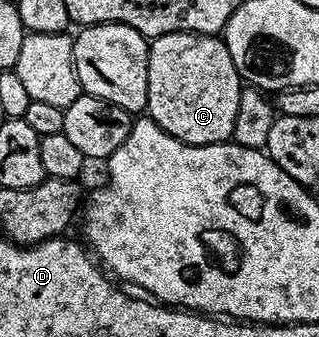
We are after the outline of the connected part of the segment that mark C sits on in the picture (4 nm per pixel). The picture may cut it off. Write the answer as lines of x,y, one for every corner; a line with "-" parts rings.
175,32
155,37
148,46
147,115
183,144
222,144
231,137
242,81
219,35

